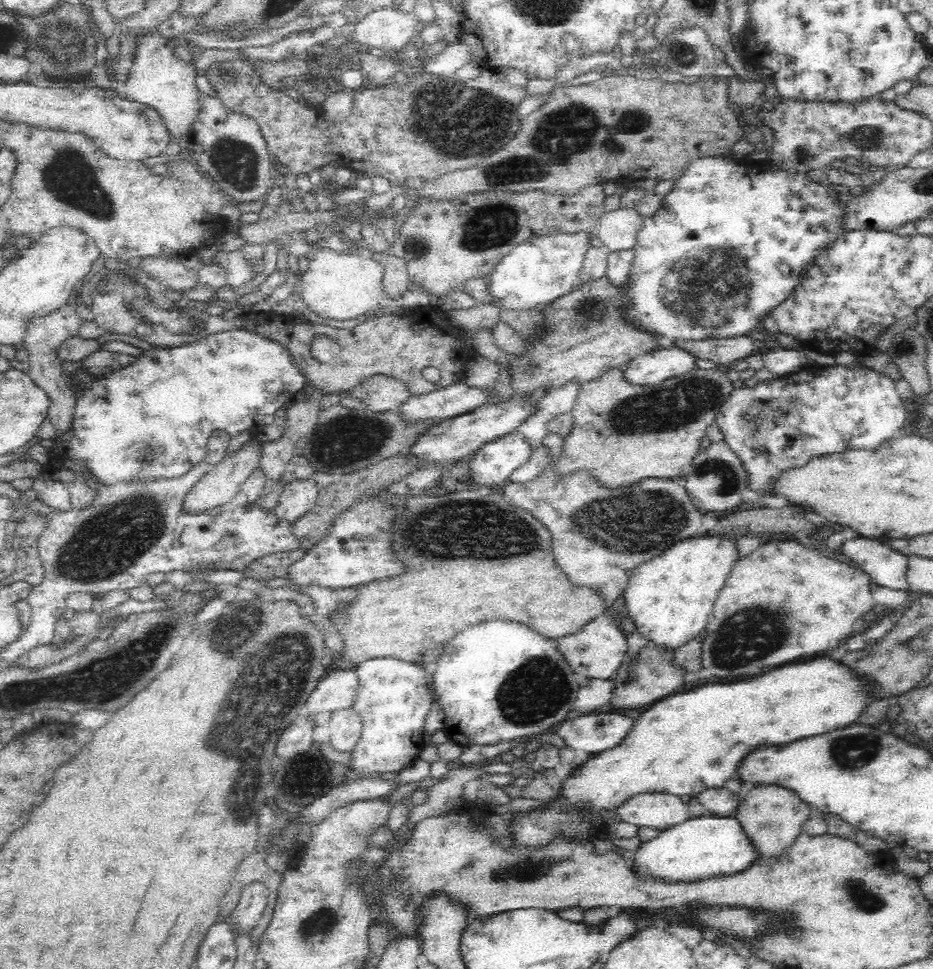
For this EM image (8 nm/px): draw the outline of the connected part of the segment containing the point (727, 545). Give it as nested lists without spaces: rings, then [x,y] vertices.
[[[706,533],[680,540],[652,560],[638,564],[624,593],[626,608],[637,632],[668,649],[679,648],[703,633],[737,560],[740,560],[740,554],[736,537]]]

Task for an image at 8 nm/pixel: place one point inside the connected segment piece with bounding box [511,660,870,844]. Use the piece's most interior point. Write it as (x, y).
(694, 739)

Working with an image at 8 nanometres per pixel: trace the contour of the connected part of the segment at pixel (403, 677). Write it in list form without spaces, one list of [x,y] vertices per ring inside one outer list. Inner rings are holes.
[[[394,658],[364,660],[355,668],[360,677],[357,701],[353,709],[363,718],[362,739],[354,747],[351,768],[360,776],[369,772],[399,771],[419,756],[424,716],[430,708],[424,671],[420,666]]]

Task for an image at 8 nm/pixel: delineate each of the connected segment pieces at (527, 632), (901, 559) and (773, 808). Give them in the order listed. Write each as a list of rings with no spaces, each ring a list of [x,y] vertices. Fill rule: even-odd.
[[[490,620],[484,624],[474,624],[466,630],[462,630],[458,636],[446,644],[444,652],[440,652],[440,658],[436,658],[437,667],[434,673],[434,688],[439,694],[439,703],[442,705],[446,718],[444,722],[444,731],[448,738],[460,744],[460,746],[472,744],[494,744],[501,740],[502,742],[514,740],[527,740],[533,737],[539,737],[542,734],[551,732],[558,724],[566,721],[566,716],[574,708],[577,701],[577,694],[580,690],[580,677],[570,667],[566,657],[560,653],[558,641],[548,636],[542,636],[539,632],[528,628],[522,622],[512,622],[512,620]]]
[[[859,536],[843,542],[841,555],[871,574],[872,580],[889,590],[912,591],[907,581],[909,555],[894,550],[881,538]]]
[[[756,784],[748,786],[740,796],[737,806],[737,819],[741,820],[745,831],[757,844],[761,856],[774,856],[788,848],[800,832],[802,822],[808,820],[811,805],[798,796],[791,788],[781,784]],[[746,794],[746,798],[742,798]]]

